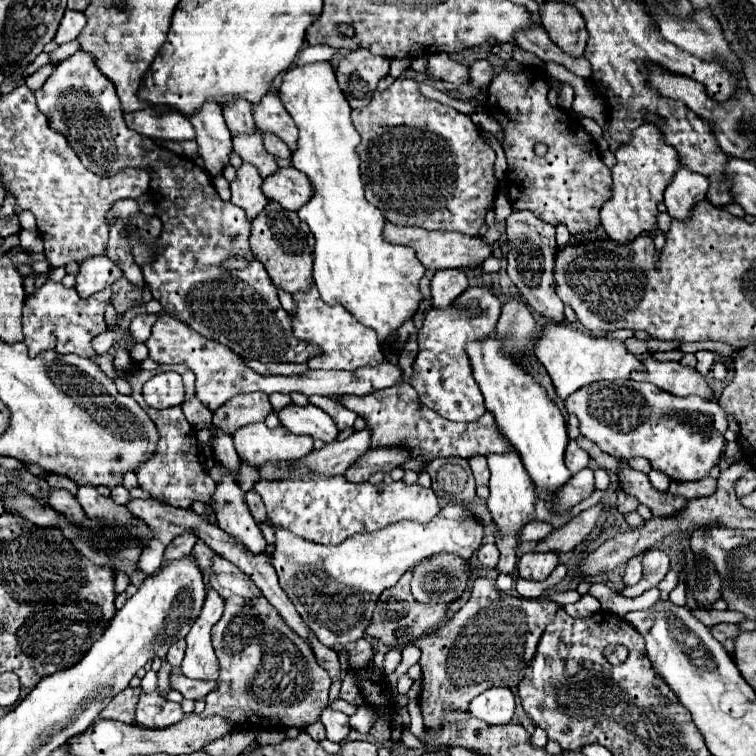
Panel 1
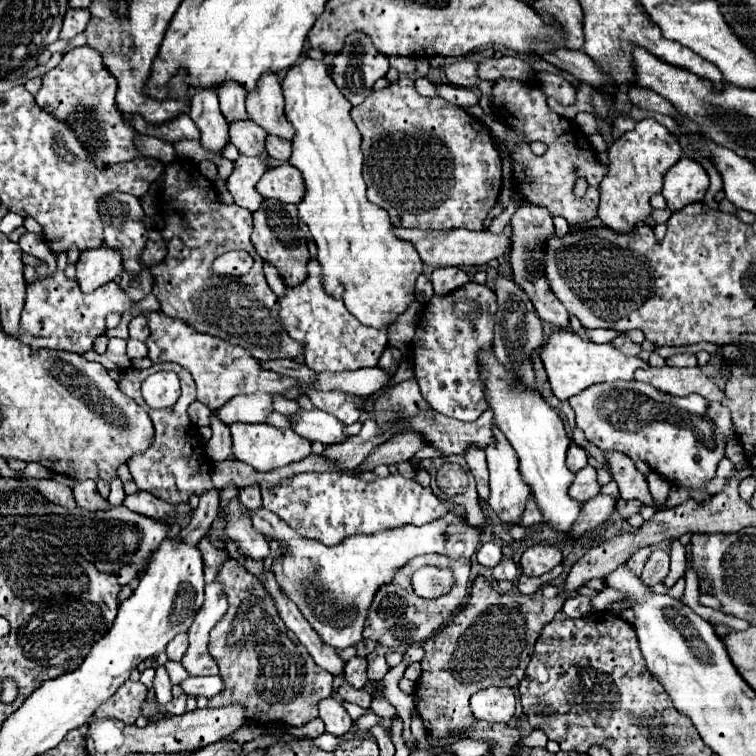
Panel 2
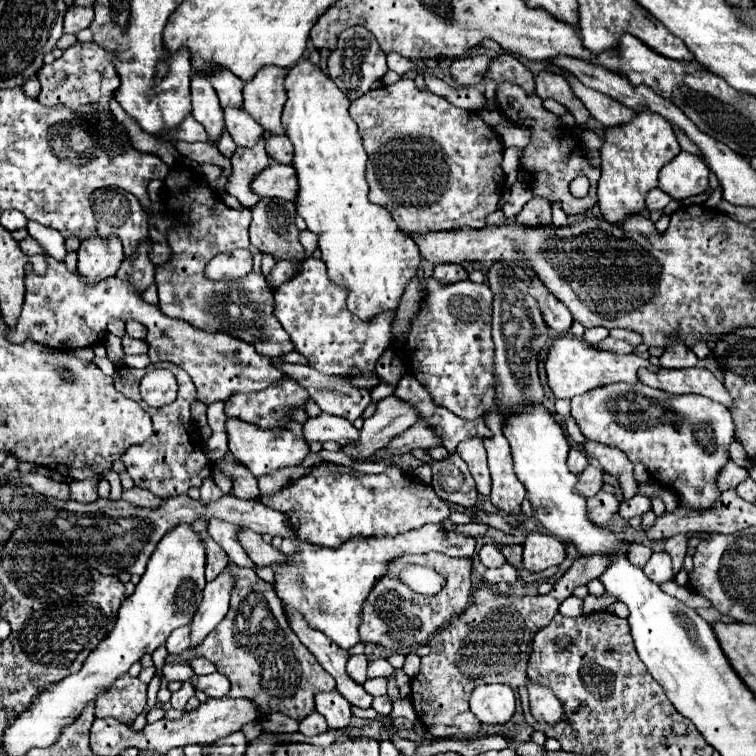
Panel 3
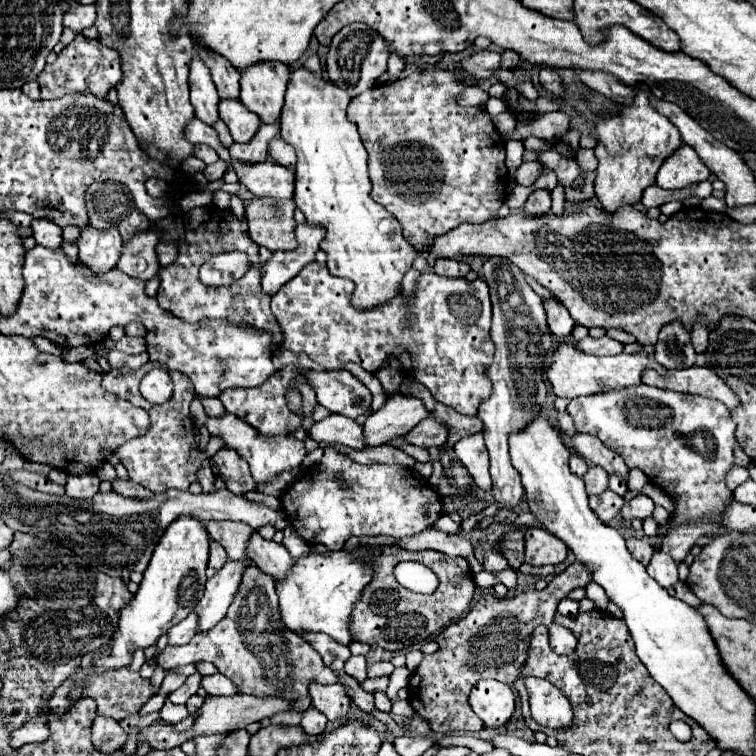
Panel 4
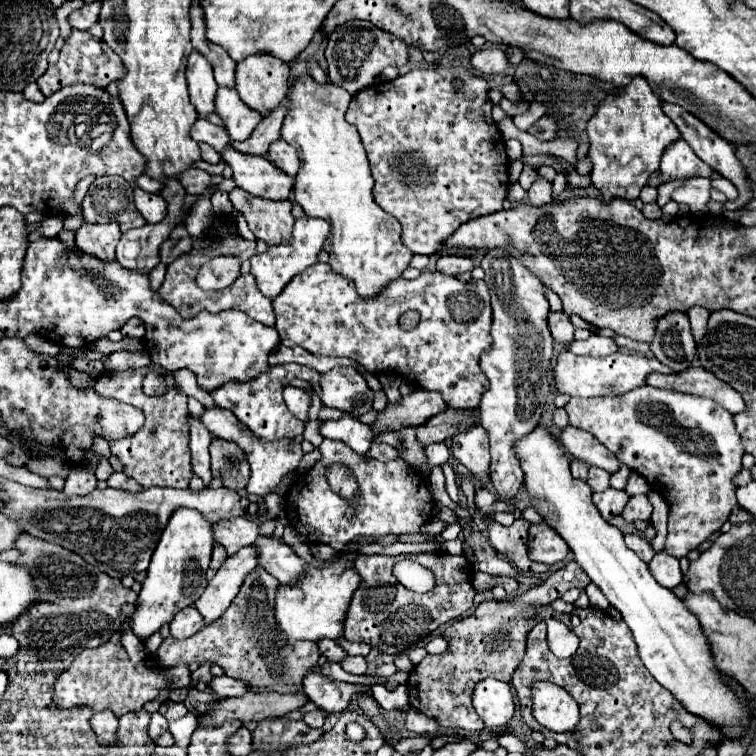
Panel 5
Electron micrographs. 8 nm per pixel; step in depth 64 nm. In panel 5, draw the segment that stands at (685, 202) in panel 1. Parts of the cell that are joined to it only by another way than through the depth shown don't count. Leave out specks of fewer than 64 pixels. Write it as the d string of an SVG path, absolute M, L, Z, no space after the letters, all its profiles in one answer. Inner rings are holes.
M676 140L670 144L668 152L664 152L660 162L660 172L668 176L668 180L688 178L688 176L712 176L712 168L704 164L688 146L686 140Z

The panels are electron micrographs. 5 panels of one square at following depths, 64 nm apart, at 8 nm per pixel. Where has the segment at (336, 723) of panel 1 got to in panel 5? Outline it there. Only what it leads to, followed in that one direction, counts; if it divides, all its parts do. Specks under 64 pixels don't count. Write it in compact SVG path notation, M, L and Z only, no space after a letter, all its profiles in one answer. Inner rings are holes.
M312 668L312 672L308 672L304 676L304 692L308 694L308 698L318 706L324 708L328 712L342 712L352 694L359 692L367 692L370 686L362 686L356 684L348 684L348 682L336 682L336 680L328 680L320 668Z

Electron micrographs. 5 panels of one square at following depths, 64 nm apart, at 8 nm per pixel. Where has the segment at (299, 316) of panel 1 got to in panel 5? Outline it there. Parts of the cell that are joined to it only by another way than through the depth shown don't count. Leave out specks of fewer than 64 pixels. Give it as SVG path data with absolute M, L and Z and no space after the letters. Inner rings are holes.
M316 262L300 272L296 278L292 278L292 282L272 302L272 306L276 314L280 344L284 346L302 346L314 356L348 356L372 374L396 368L412 384L426 390L442 392L450 408L476 408L480 404L484 388L488 388L488 380L478 366L480 354L486 352L492 344L492 308L488 286L484 280L460 282L458 278L440 272L422 272L416 280L406 280L400 276L384 286L378 296L362 298L358 296L352 280L340 276L338 272L332 272L328 264ZM408 310L416 310L420 314L420 322L414 330L404 332L398 326L398 318Z

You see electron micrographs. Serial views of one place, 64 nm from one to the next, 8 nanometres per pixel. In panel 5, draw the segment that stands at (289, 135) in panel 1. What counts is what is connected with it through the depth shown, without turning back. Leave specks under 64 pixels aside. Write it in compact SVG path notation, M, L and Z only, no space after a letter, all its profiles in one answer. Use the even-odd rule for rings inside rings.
M252 54L236 64L236 90L260 114L268 114L286 94L288 64L272 54Z

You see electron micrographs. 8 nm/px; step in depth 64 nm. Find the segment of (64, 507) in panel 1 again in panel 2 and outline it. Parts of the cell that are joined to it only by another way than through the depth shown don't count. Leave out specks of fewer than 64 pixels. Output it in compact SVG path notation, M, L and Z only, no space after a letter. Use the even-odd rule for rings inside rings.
M40 478L40 480L36 480L36 490L46 500L50 500L54 504L60 504L60 506L66 506L66 508L76 508L72 490L68 486L64 486L64 484L58 484L52 478Z

